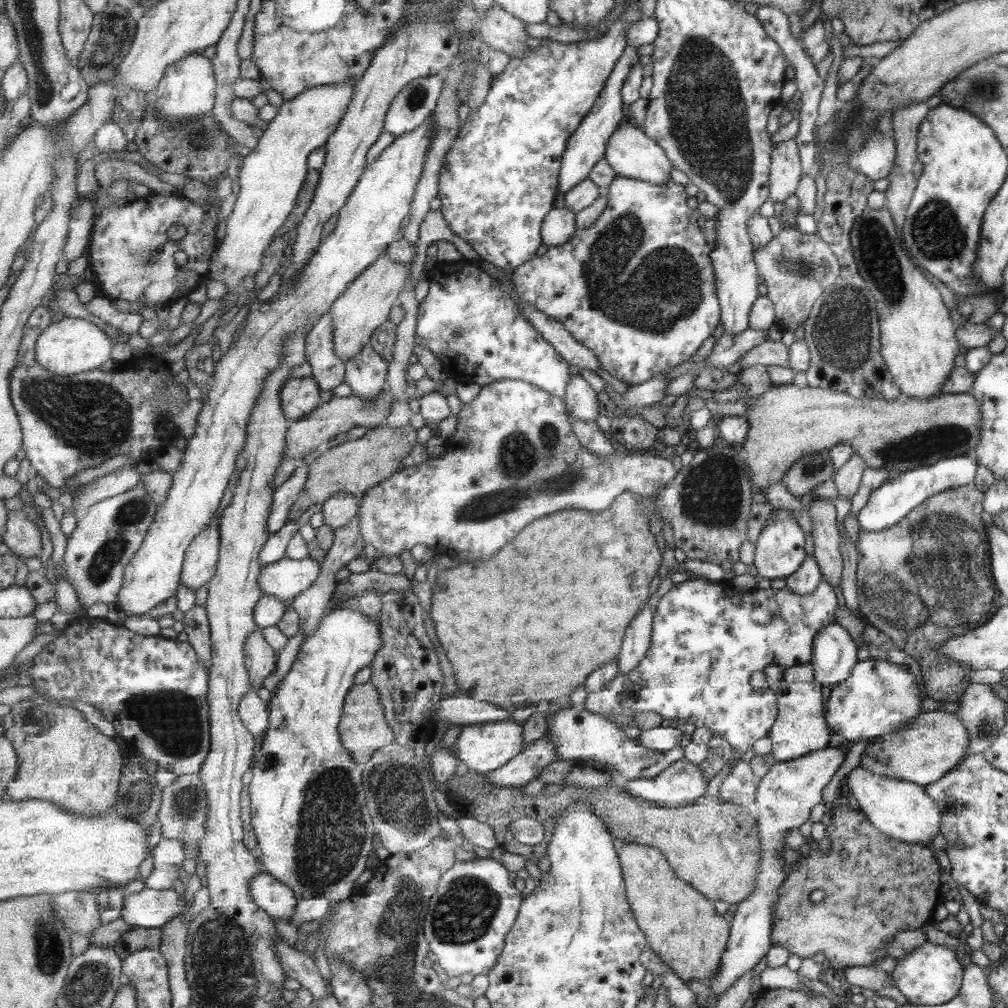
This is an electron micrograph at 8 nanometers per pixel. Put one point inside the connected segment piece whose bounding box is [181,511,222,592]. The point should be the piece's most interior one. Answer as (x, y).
(201, 563)

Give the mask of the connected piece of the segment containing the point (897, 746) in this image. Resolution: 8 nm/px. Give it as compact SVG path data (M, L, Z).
M923 711L900 729L871 741L860 756L859 767L873 774L912 781L925 788L961 762L968 755L968 746L966 728L954 713Z

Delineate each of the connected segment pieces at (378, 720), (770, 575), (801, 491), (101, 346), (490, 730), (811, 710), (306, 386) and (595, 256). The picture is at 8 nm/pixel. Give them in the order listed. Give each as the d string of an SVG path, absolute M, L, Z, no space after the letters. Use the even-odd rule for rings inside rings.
M369 682L356 684L349 691L339 726L343 745L360 766L368 763L379 748L385 748L395 740L394 730L386 719L385 709L380 702L380 693L376 688L375 684Z
M772 510L770 521L763 526L757 542L755 543L754 561L752 562L758 572L758 577L769 580L775 578L785 579L800 567L805 559L803 550L803 532L795 524L795 520L785 510Z
M827 449L806 455L800 455L796 463L784 474L782 484L789 494L800 498L810 493L813 488L823 482L832 479L835 474L835 466Z
M64 317L51 323L38 338L36 351L40 365L49 372L59 376L83 374L95 370L111 358L113 342L109 340L103 329L83 318Z
M513 719L465 725L461 728L458 741L454 745L456 756L471 770L486 775L504 767L512 758L524 752L523 731L523 724Z
M813 679L809 682L790 682L781 683L776 690L777 695L777 718L772 724L772 728L768 732L768 739L771 742L770 755L776 762L785 762L793 759L797 759L800 756L808 755L815 751L821 751L827 746L827 740L829 740L829 729L823 722L824 708L821 708L821 686Z
M313 376L289 378L281 391L284 415L290 422L303 419L321 404L320 385Z
M618 176L607 189L608 207L593 228L578 230L569 242L549 247L544 255L517 268L511 278L521 298L561 321L593 351L604 370L630 386L691 361L701 342L715 330L720 304L707 254L716 248L717 220L709 219L707 226L699 211L687 206L690 196L685 185L673 181L653 184Z

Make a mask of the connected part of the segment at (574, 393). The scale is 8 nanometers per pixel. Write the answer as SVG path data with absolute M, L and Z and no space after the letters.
M576 370L568 384L565 400L569 416L573 415L586 421L595 421L599 416L597 392Z

